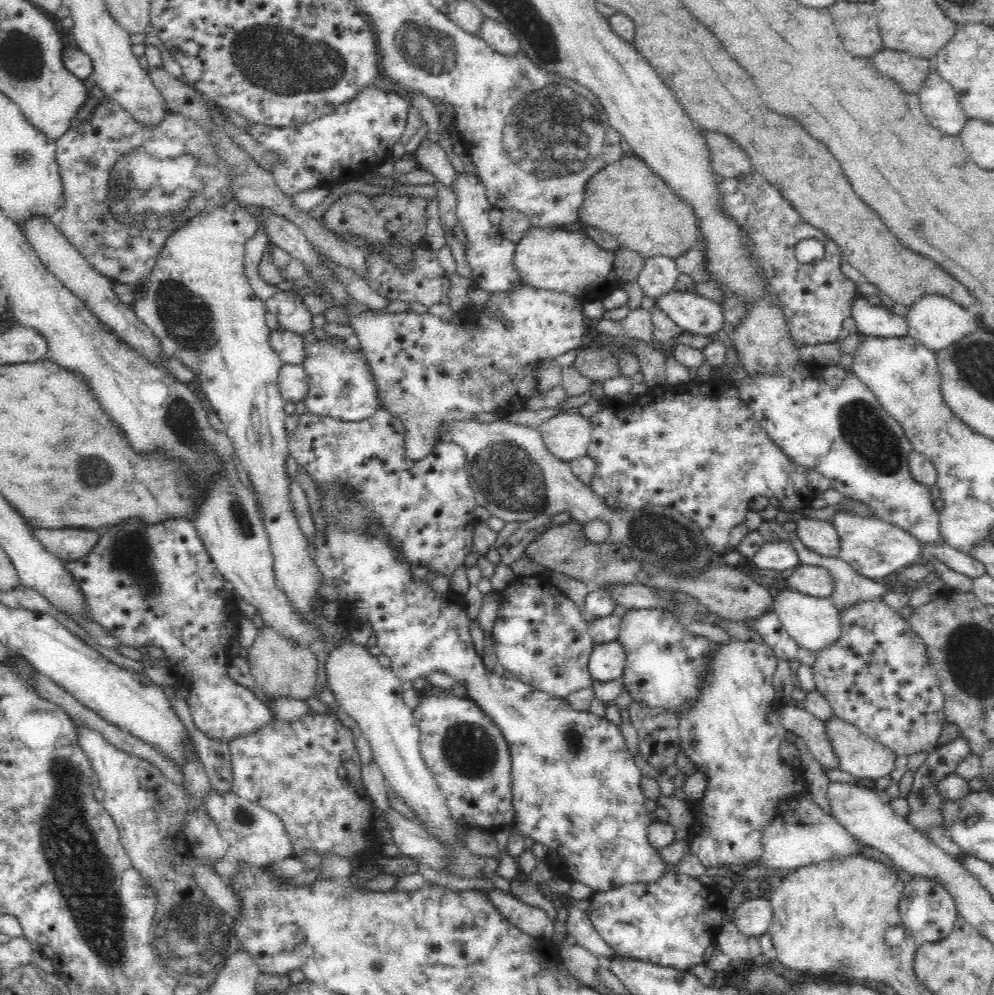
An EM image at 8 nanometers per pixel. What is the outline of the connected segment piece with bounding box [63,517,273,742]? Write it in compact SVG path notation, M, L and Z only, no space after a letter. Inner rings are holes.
M174 517L170 518L170 520L164 520L164 522L158 521L156 524L146 524L138 521L138 519L120 521L118 524L102 528L95 547L88 554L84 554L83 558L74 561L64 561L63 566L76 579L80 591L84 593L84 603L88 607L89 615L93 620L100 623L106 631L110 632L112 636L115 636L119 644L131 646L132 648L157 646L164 650L164 654L167 656L168 667L172 668L174 672L178 672L182 678L186 678L192 684L187 703L196 728L210 738L228 742L234 740L237 736L256 732L257 728L262 728L272 720L273 714L264 700L259 699L249 688L234 682L233 678L227 675L226 667L230 657L228 645L230 640L237 639L240 614L232 612L235 605L234 597L231 592L224 589L224 583L222 582L224 582L225 578L216 569L211 556L207 553L196 532L196 527L192 526L192 524L188 520Z

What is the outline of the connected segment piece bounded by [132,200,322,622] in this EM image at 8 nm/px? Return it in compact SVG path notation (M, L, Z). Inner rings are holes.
M234 200L226 202L224 206L206 208L206 210L202 210L200 214L190 216L190 220L184 220L184 224L182 224L180 228L176 228L176 232L172 232L172 234L170 234L170 238L164 242L164 246L162 246L162 250L160 250L160 254L158 254L158 258L156 258L156 264L148 276L148 281L146 283L147 290L144 292L144 296L137 295L136 300L132 303L132 308L135 311L136 317L142 321L143 324L148 326L148 329L154 333L154 336L158 337L158 340L161 342L163 354L166 355L166 357L180 360L180 363L186 365L190 370L195 370L195 372L199 374L197 376L197 380L199 380L199 382L193 388L197 388L201 394L205 396L205 400L209 402L209 407L218 415L218 419L220 419L222 427L226 430L226 435L231 440L233 452L236 452L235 455L245 467L251 480L251 484L254 487L255 492L257 492L259 508L261 508L262 513L261 519L274 559L274 576L276 577L276 584L283 590L283 593L289 600L289 604L291 604L291 606L293 606L301 616L305 616L305 618L307 618L307 620L311 620L311 622L318 622L318 620L316 620L316 615L314 615L314 611L312 611L312 598L316 596L318 588L322 587L320 572L316 567L312 553L310 553L308 540L298 524L298 519L296 519L294 511L290 509L292 508L292 503L290 503L290 497L288 497L288 477L286 477L287 472L286 467L284 467L286 457L289 455L285 426L287 416L286 413L284 413L284 405L287 402L284 400L284 397L282 397L277 383L279 371L280 368L282 368L283 363L279 360L276 352L272 349L270 339L268 339L271 330L266 325L265 314L267 311L265 310L265 302L256 297L254 289L251 288L248 277L245 275L245 244L247 243L247 240L250 240L250 238L255 235L258 227L256 218L254 218L244 207L240 206L239 203L236 203Z

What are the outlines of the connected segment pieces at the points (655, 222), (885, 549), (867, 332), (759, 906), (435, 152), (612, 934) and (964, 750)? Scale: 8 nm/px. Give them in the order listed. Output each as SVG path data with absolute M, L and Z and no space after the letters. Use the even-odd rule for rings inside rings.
M630 154L623 156L618 162L604 166L588 180L578 214L579 222L583 226L592 226L608 232L619 240L622 247L637 252L645 259L658 255L676 259L696 243L699 234L693 208L676 196L640 157Z
M837 511L831 523L839 538L837 556L850 564L854 572L866 578L878 581L920 560L922 543L906 529L890 524L874 514L860 517L849 511Z
M880 292L882 306L871 306L866 297L858 293L852 304L852 321L843 332L857 330L863 336L903 337L908 333L907 318L897 316L888 308L894 303L890 297Z
M759 897L739 904L732 921L742 934L751 937L764 934L773 918L769 900Z
M424 138L412 154L416 158L418 166L431 172L436 177L435 180L439 180L444 186L447 184L452 190L455 190L456 172L438 142Z
M673 870L667 871L658 880L648 884L634 882L606 892L595 891L588 900L590 908L587 914L594 928L605 939L606 944L615 950L616 955L686 971L692 965L705 962L702 955L710 944L715 943L722 926L726 900L718 886L704 885L698 879Z
M961 735L956 737L952 742L942 744L928 754L924 764L914 772L914 780L912 780L912 788L905 797L908 801L908 816L905 816L907 822L914 830L924 833L929 837L929 829L931 827L942 827L941 807L943 806L943 797L937 790L937 785L946 777L957 773L958 766L962 760L970 754L968 741Z

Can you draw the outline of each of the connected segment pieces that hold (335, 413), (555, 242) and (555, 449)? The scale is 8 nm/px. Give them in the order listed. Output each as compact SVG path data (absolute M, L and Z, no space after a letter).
M318 339L304 348L305 381L308 392L303 398L304 406L310 414L330 416L344 422L359 422L374 416L380 408L376 394L374 375L361 353L352 352L342 341L334 339Z
M530 228L526 236L515 243L514 254L513 267L516 269L523 285L529 285L536 289L552 290L560 294L565 293L578 298L583 304L602 301L612 290L620 288L621 282L615 276L613 251L603 249L581 230L575 228Z
M574 410L555 412L555 416L539 426L539 430L548 451L557 459L566 462L587 454L587 448L593 432L592 424L589 420L580 413L575 413Z

